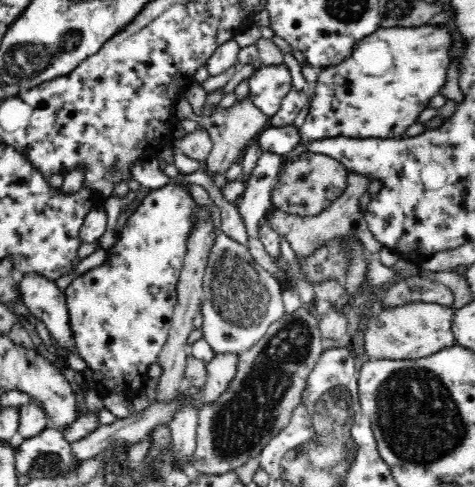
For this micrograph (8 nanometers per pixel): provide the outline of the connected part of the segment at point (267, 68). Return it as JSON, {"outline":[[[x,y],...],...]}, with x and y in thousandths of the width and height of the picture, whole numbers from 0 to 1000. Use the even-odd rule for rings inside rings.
{"outline":[[[552,131],[520,160],[524,203],[560,236],[575,240],[596,201],[613,187],[611,142],[589,131]]]}

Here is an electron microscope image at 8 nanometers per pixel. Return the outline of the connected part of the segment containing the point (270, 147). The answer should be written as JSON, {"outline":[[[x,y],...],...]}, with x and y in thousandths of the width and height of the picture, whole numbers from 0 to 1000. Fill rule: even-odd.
{"outline":[[[611,255],[611,259],[594,259],[594,263],[566,259],[539,279],[537,290],[554,312],[598,320],[629,298],[632,285],[629,265]]]}

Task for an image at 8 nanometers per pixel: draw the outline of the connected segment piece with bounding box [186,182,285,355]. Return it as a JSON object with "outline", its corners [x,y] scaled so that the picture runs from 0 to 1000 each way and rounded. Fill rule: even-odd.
{"outline":[[[392,378],[394,388],[417,423],[446,427],[442,454],[455,474],[455,493],[442,505],[442,534],[434,538],[425,620],[421,639],[427,649],[425,696],[451,717],[453,729],[472,725],[505,727],[539,706],[571,665],[583,663],[600,647],[596,608],[598,587],[575,569],[526,522],[520,503],[505,501],[465,474],[459,429],[438,392],[417,378]]]}

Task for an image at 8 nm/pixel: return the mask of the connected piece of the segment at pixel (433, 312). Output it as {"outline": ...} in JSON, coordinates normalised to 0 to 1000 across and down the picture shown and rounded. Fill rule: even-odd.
{"outline":[[[859,622],[829,632],[806,634],[792,651],[779,653],[766,678],[766,717],[779,737],[855,739],[886,737],[912,729],[933,715],[958,708],[952,663],[958,634],[928,624]]]}

